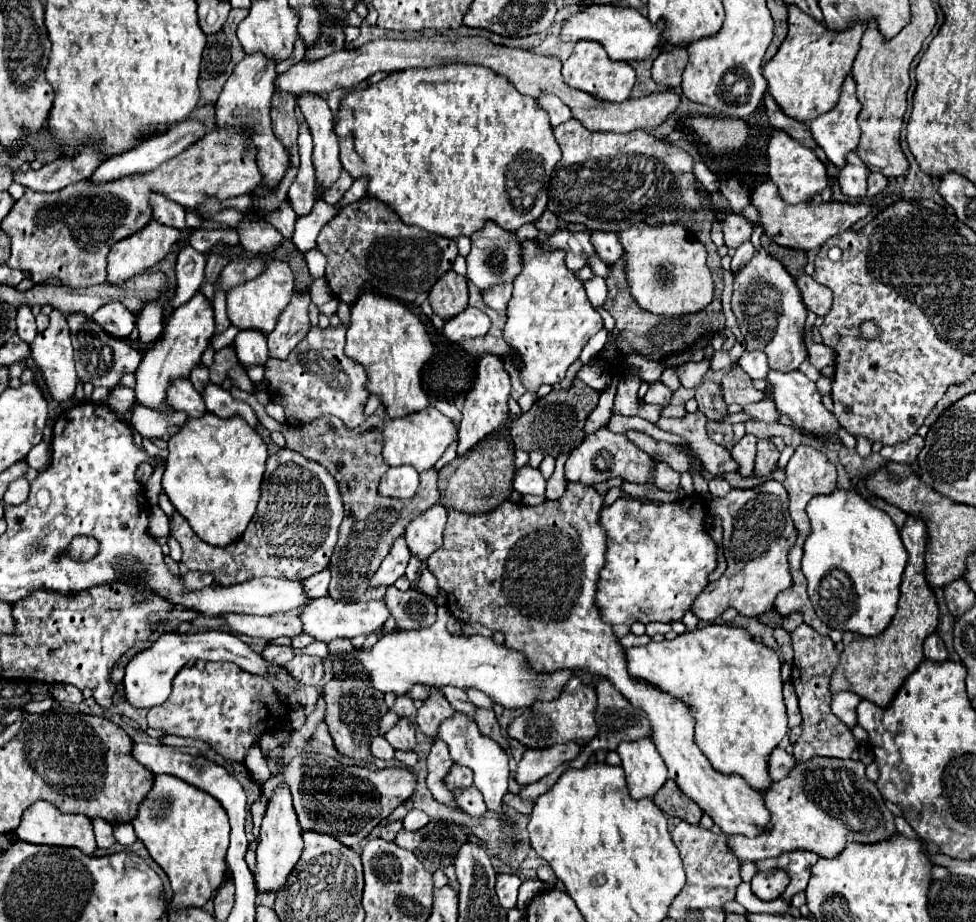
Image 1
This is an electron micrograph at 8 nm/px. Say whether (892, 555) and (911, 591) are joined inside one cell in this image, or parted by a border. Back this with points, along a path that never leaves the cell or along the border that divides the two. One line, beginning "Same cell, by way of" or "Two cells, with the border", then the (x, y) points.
Two cells, with the border (843, 632), (853, 631), (857, 634), (873, 637), (882, 633), (892, 622), (901, 595), (902, 575), (908, 564), (908, 552), (900, 535), (901, 530)

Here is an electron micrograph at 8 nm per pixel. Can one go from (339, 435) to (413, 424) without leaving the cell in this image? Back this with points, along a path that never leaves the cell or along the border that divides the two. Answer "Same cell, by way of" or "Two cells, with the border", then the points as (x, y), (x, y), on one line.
Two cells, with the border (381, 414), (383, 416), (382, 455), (384, 461), (389, 465), (389, 467)

